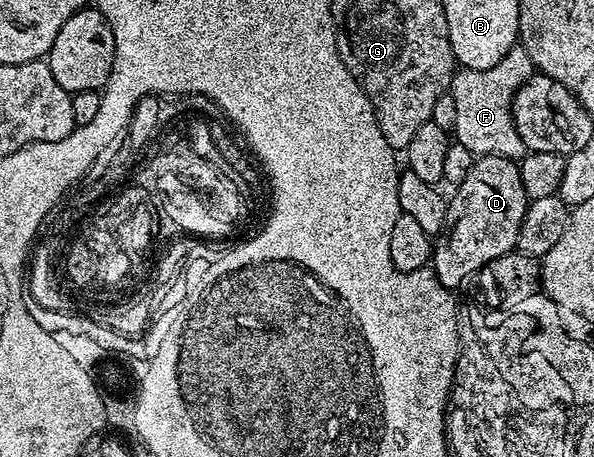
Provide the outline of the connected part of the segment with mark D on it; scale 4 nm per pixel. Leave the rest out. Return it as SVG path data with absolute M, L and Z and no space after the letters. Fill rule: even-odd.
M481 156L463 176L459 189L447 202L445 226L434 237L429 267L441 286L459 290L463 280L474 277L493 258L516 251L517 234L528 206L516 161L504 156Z

